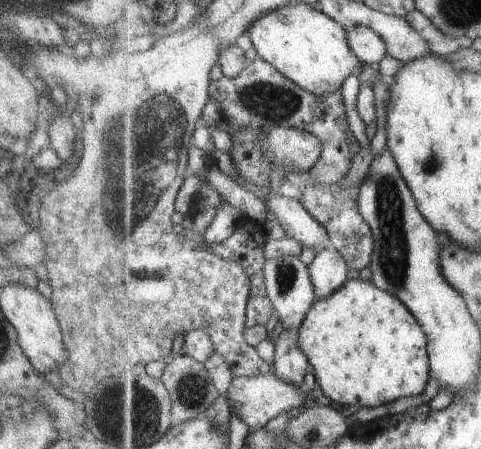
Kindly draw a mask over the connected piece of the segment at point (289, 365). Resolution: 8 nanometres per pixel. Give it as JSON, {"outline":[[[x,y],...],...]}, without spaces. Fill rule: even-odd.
{"outline":[[[281,332],[276,342],[274,373],[282,380],[294,384],[296,388],[305,388],[304,376],[310,368],[310,362],[304,348],[300,346],[300,334]]]}

